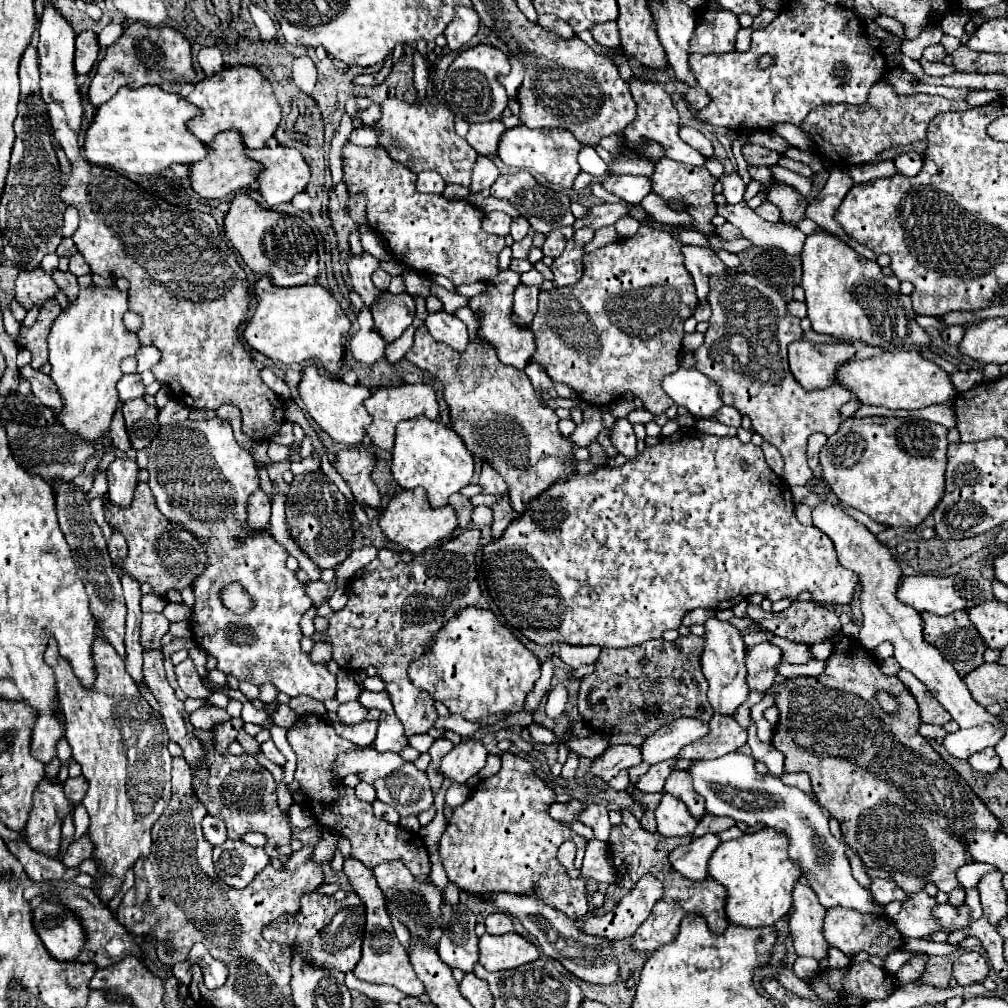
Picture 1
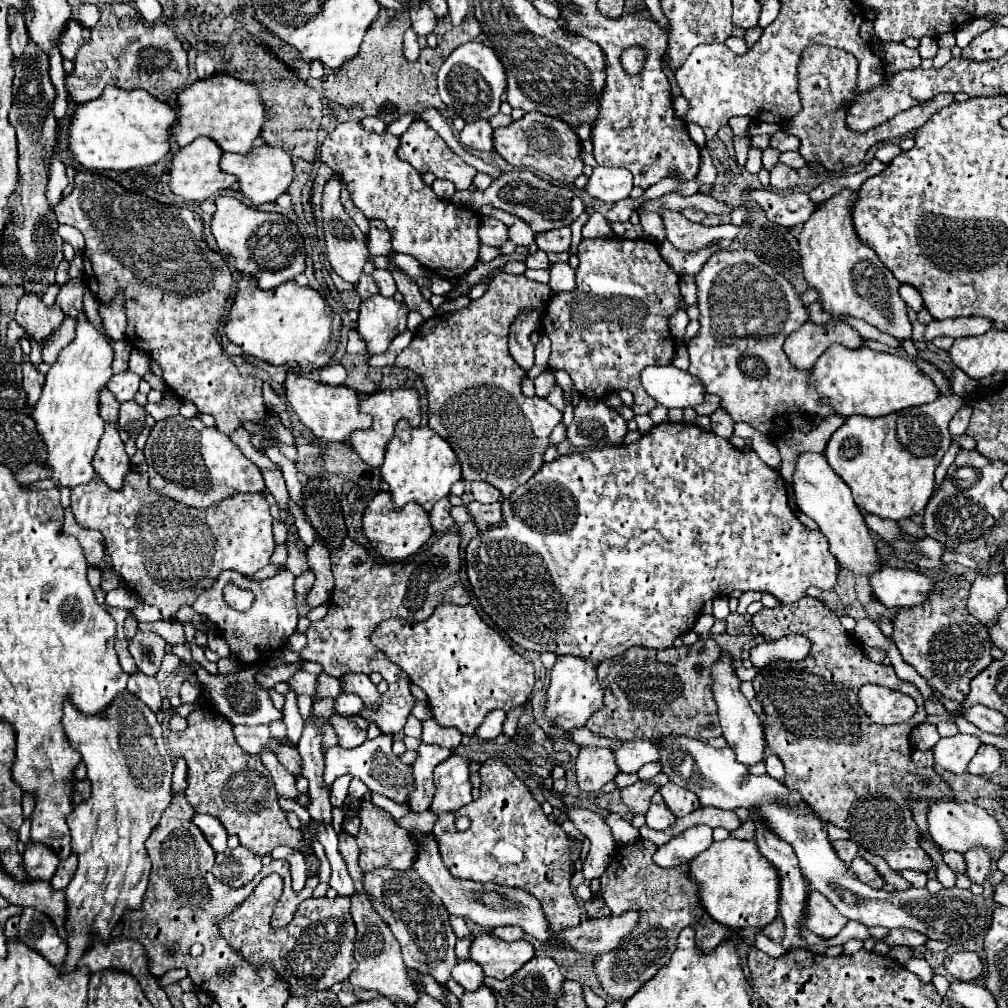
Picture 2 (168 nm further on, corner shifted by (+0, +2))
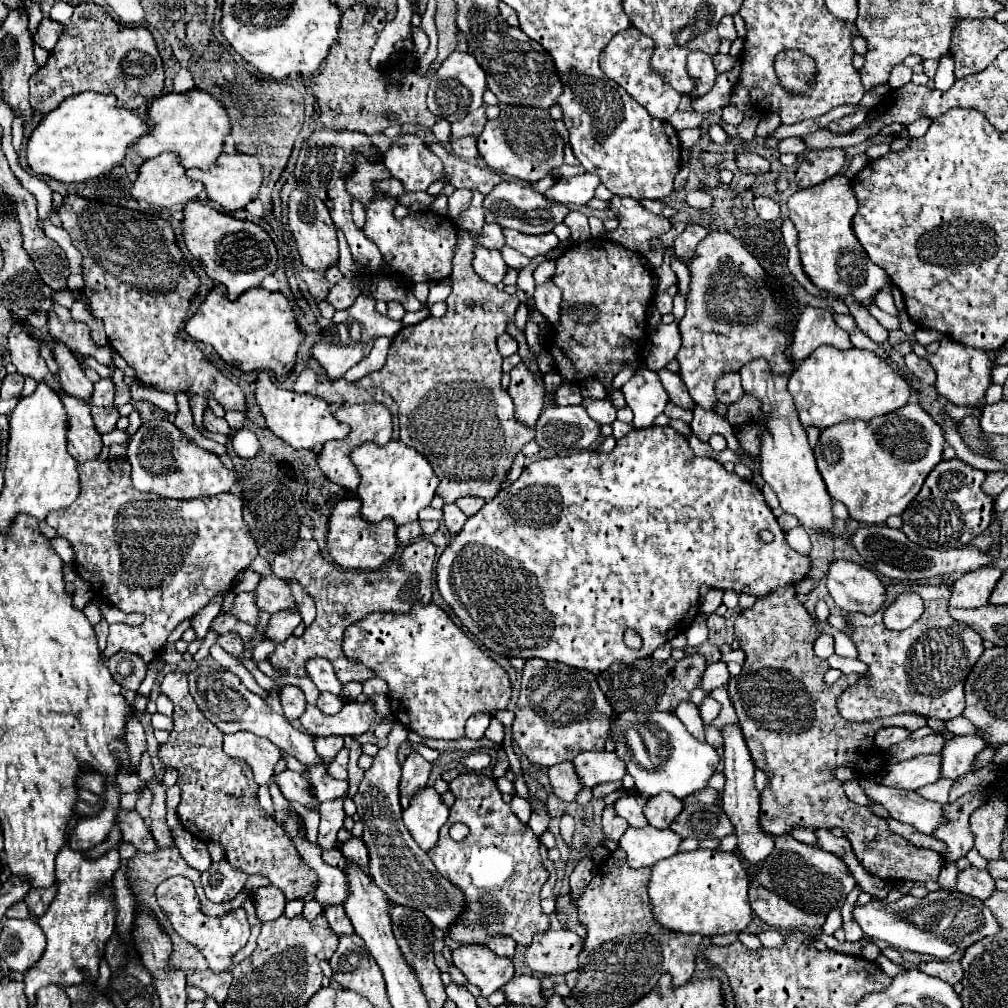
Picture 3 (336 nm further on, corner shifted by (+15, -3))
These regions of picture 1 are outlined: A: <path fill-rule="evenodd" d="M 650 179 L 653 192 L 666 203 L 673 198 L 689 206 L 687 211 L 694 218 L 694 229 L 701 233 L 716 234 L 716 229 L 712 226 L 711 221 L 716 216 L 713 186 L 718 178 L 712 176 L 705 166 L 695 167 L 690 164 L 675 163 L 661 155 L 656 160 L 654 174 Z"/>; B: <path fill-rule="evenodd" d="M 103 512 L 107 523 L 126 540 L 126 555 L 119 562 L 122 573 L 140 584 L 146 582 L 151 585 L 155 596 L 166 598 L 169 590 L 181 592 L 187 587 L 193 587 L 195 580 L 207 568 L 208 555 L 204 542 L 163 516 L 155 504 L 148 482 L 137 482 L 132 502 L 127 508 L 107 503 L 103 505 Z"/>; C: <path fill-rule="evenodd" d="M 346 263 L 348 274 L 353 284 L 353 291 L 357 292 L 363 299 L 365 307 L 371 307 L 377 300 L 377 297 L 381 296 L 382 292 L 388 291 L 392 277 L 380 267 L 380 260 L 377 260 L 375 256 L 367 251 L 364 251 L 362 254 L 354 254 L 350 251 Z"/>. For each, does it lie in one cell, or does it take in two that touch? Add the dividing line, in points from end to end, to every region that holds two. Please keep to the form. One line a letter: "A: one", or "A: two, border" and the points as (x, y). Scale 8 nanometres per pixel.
A: one
B: one
C: two, border (380, 267), (371, 275), (371, 281), (382, 291)

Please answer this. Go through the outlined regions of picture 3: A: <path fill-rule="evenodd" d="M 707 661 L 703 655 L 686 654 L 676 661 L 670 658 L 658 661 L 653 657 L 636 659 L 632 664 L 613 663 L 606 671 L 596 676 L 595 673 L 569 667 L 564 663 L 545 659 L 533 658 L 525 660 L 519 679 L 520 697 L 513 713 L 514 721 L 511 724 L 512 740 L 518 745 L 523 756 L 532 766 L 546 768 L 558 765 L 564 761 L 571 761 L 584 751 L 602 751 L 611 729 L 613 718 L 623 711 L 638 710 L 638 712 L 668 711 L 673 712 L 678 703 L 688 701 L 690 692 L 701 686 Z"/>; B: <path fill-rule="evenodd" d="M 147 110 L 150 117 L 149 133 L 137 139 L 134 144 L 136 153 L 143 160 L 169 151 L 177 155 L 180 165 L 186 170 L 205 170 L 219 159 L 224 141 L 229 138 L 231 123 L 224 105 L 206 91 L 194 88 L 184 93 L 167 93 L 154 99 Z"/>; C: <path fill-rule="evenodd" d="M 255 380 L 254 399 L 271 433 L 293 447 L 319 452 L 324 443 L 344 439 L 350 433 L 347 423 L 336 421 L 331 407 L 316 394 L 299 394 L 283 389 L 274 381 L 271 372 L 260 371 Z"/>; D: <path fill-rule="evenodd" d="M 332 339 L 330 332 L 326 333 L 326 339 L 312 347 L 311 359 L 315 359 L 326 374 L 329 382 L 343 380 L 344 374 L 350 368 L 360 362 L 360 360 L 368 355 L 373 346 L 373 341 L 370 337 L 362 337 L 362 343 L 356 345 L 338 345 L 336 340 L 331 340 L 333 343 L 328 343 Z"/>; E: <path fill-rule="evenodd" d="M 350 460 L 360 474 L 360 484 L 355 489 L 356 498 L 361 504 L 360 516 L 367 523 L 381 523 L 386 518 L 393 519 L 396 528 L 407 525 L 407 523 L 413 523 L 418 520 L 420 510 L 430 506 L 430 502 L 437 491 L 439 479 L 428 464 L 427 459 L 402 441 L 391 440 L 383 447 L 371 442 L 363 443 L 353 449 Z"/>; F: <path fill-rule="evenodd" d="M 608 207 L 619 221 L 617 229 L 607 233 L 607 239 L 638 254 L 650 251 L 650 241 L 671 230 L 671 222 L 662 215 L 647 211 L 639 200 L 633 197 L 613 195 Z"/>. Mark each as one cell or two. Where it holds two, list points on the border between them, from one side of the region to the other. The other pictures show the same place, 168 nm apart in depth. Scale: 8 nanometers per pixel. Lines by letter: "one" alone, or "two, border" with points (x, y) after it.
A: two, border (597, 676), (596, 681), (599, 689), (616, 714)
B: one
C: one
D: one
E: one
F: one

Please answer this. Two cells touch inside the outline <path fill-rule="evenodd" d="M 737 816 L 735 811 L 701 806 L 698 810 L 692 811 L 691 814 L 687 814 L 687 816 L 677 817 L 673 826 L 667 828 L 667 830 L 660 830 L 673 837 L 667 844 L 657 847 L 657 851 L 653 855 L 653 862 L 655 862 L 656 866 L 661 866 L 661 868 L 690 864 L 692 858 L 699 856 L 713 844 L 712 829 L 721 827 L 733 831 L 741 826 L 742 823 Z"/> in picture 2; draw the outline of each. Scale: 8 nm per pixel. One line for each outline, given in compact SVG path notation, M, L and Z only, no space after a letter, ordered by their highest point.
M701 806L698 810L692 811L691 814L687 814L687 816L677 817L673 826L660 831L667 832L669 836L673 837L682 834L688 828L700 825L707 825L711 829L721 827L733 831L737 830L742 824L737 816L735 811Z
M707 825L693 826L683 831L682 834L672 837L667 844L657 847L657 851L653 855L653 862L661 868L688 865L691 863L692 858L702 854L711 844L713 844L712 829Z

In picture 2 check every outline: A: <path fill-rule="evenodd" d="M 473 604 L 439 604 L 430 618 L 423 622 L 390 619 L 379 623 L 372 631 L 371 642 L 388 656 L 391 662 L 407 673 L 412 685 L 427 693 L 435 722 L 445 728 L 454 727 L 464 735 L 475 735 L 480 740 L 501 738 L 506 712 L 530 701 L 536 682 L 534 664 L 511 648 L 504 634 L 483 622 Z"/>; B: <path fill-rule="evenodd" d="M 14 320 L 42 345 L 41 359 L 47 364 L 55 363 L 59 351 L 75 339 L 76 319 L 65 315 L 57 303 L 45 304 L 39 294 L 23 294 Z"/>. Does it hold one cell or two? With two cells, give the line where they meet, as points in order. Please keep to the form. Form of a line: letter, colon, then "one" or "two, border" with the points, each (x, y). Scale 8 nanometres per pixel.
A: two, border (505, 713), (500, 708), (493, 709), (477, 726), (474, 734)
B: two, border (65, 315), (61, 323), (41, 344)

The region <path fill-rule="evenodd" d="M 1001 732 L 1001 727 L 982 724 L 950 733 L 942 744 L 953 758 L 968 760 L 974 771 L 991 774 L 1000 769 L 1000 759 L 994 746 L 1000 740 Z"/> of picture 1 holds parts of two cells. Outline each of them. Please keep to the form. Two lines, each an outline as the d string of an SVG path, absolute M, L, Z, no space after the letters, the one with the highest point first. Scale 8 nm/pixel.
M989 723L982 724L950 733L942 744L953 758L968 760L976 752L997 745L1001 732L1001 727L994 727Z
M995 747L976 752L969 757L968 762L974 771L983 772L984 774L991 774L1000 769L1000 759L997 752L995 752Z

